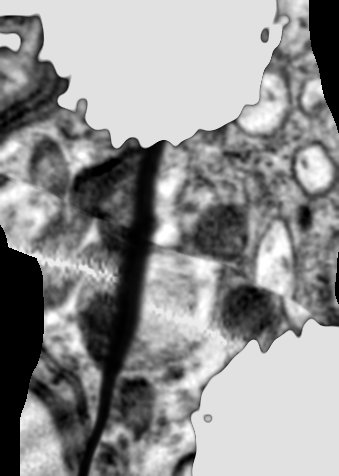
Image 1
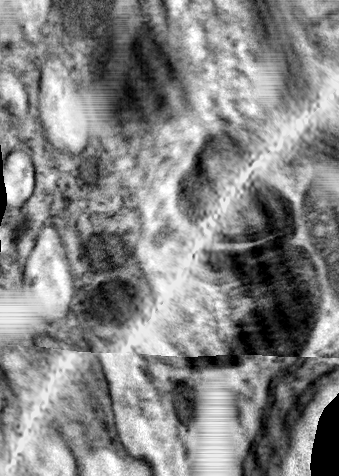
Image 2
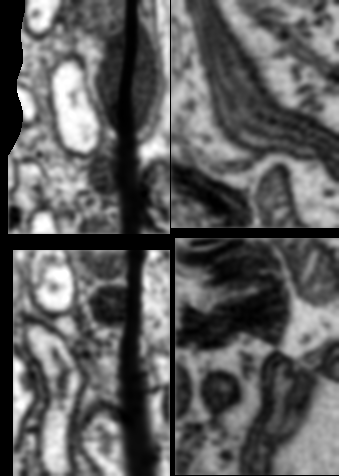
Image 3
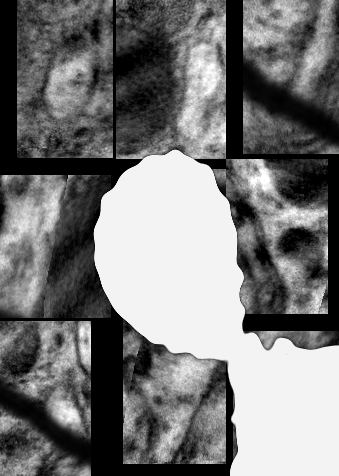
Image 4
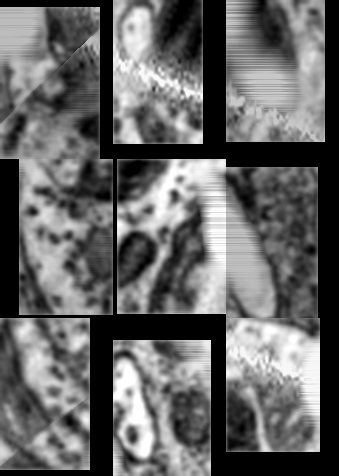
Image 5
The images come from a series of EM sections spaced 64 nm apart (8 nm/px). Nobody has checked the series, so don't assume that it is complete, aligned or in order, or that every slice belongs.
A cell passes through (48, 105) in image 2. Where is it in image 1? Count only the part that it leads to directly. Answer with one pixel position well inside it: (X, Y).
(259, 113)

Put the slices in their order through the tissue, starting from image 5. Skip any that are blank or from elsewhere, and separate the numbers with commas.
5, 4, 3, 2, 1

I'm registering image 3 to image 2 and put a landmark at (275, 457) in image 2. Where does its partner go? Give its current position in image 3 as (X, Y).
(277, 444)

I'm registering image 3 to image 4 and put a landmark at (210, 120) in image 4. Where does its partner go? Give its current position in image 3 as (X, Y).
(65, 126)

